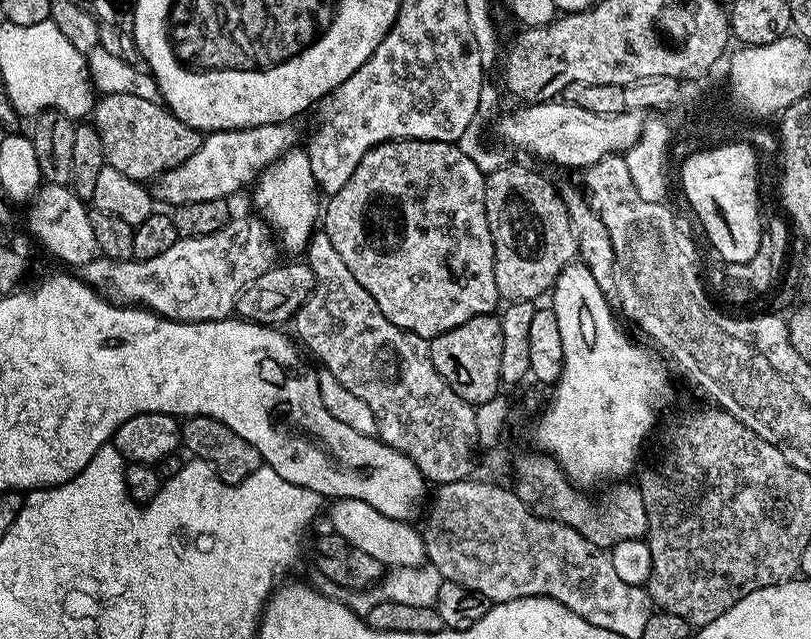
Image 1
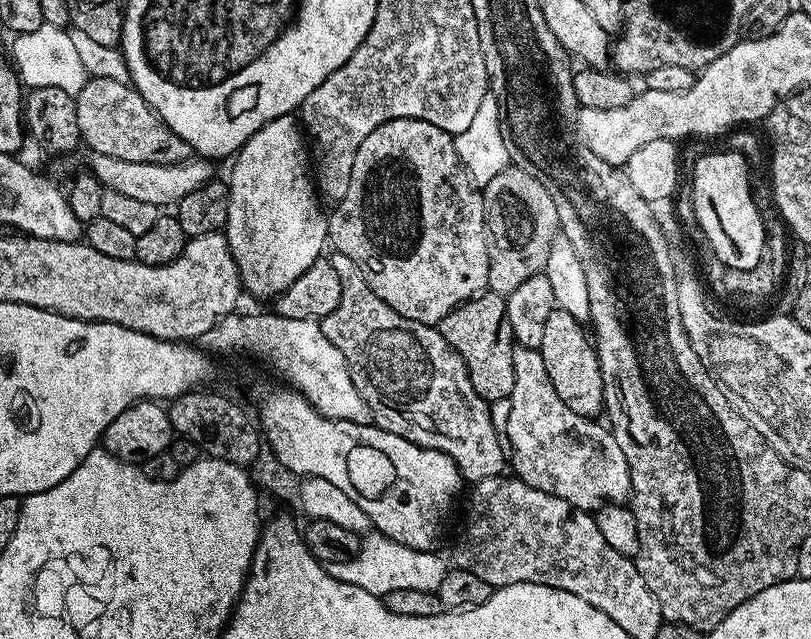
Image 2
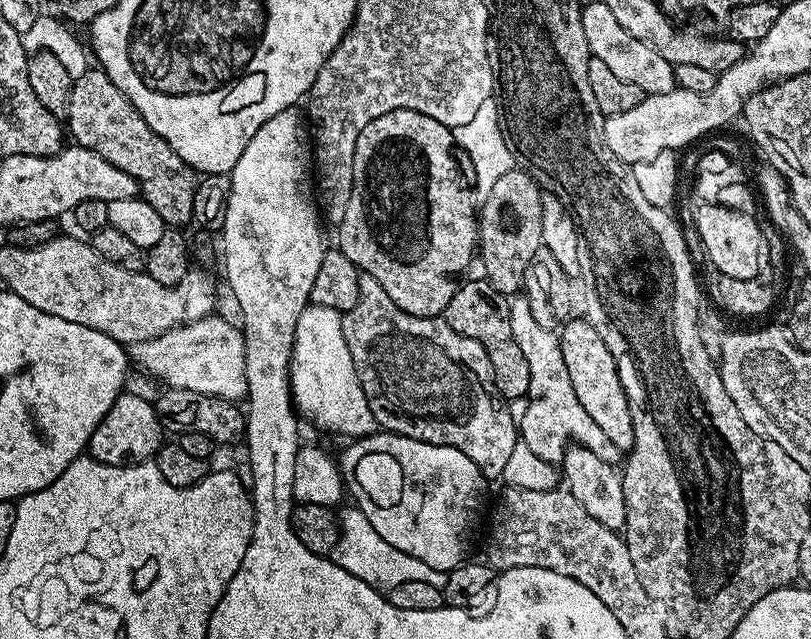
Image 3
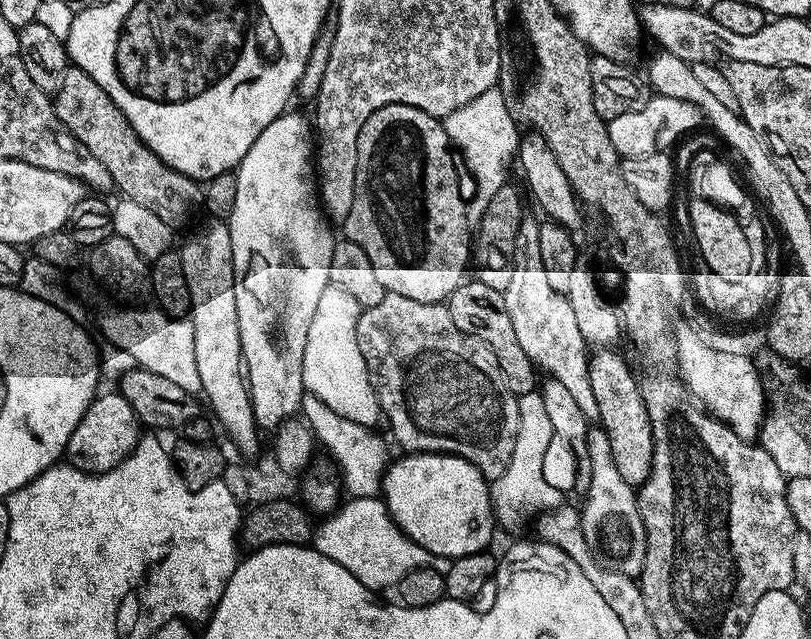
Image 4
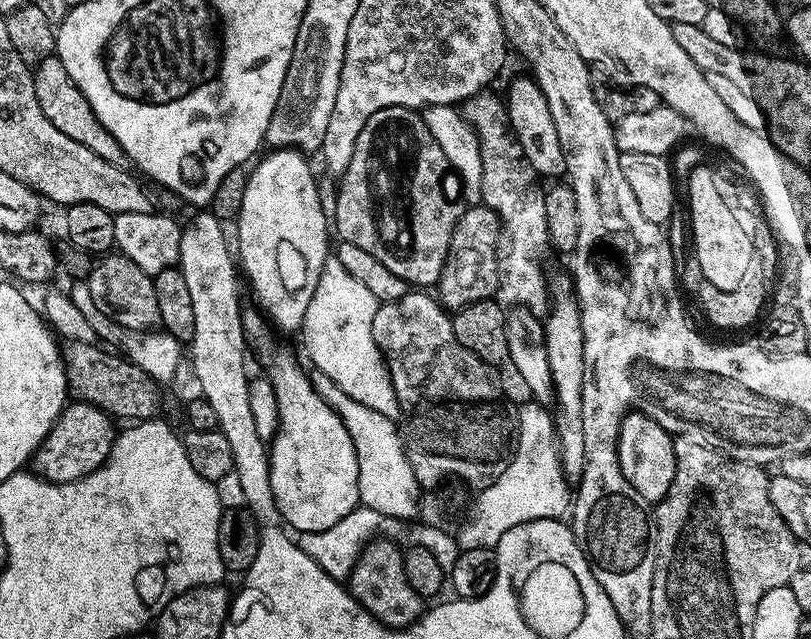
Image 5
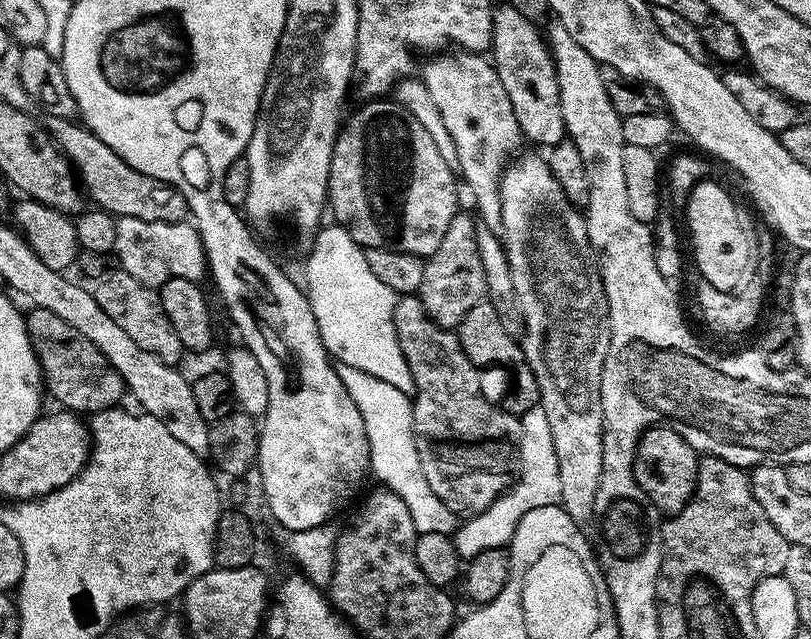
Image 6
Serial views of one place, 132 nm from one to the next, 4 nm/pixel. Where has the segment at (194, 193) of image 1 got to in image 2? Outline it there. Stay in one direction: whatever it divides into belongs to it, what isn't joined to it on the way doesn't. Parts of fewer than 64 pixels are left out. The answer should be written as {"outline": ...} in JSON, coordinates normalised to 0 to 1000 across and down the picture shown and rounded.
{"outline":[[[113,241],[107,246],[107,261],[113,274],[122,279],[132,297],[145,297],[159,310],[185,316],[191,326],[201,327],[202,319],[216,322],[234,297],[263,280],[263,258],[252,247],[227,250],[223,257],[191,257],[190,254],[155,254],[155,247],[136,247],[136,241]]]}

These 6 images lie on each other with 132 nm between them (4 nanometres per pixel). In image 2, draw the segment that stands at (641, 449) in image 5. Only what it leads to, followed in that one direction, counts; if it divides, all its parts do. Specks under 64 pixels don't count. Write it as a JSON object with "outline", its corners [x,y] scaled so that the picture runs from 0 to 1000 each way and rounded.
{"outline":[[[684,480],[673,498],[673,516],[668,523],[668,567],[673,567],[673,582],[688,610],[688,623],[708,642],[708,648],[735,654],[747,638],[747,590],[740,577],[740,560],[735,556],[731,534],[720,521],[721,509],[698,485]]]}

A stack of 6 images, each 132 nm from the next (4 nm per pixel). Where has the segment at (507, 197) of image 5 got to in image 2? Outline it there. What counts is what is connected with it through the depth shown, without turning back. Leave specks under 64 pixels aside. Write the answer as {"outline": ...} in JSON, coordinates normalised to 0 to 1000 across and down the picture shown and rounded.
{"outline":[[[634,543],[634,610],[624,637],[626,659],[619,664],[619,676],[629,703],[629,732],[637,751],[658,761],[658,767],[683,773],[720,801],[740,798],[746,790],[768,790],[778,778],[777,729],[772,729],[767,698],[762,698],[748,668],[739,670],[734,656],[708,648],[708,642],[688,623],[688,610],[683,610],[683,598],[673,582],[673,567],[668,567],[665,548]]]}

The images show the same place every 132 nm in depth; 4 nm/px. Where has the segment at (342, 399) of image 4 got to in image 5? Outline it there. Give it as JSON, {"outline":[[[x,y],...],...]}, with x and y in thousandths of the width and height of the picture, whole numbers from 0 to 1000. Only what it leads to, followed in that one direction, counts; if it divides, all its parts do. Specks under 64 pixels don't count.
{"outline":[[[407,404],[392,435],[387,466],[382,466],[382,479],[377,479],[372,509],[375,545],[386,573],[401,588],[401,596],[416,601],[428,620],[446,629],[446,635],[456,635],[459,642],[476,648],[476,654],[492,659],[496,651],[493,631],[475,557],[461,535],[459,521],[465,480],[461,460],[456,460],[441,435],[433,432],[422,410]]]}

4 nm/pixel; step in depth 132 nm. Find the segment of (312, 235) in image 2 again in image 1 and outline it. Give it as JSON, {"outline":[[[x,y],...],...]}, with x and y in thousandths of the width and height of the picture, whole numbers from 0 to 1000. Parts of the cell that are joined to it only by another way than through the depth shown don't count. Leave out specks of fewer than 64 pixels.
{"outline":[[[366,228],[349,238],[342,250],[332,257],[329,266],[316,277],[309,300],[311,319],[317,326],[314,330],[319,343],[324,344],[339,368],[340,363],[345,368],[344,387],[349,393],[351,388],[355,394],[374,396],[385,365],[391,362],[392,346],[397,338],[397,307],[390,293],[387,266],[382,266],[379,236]]]}

